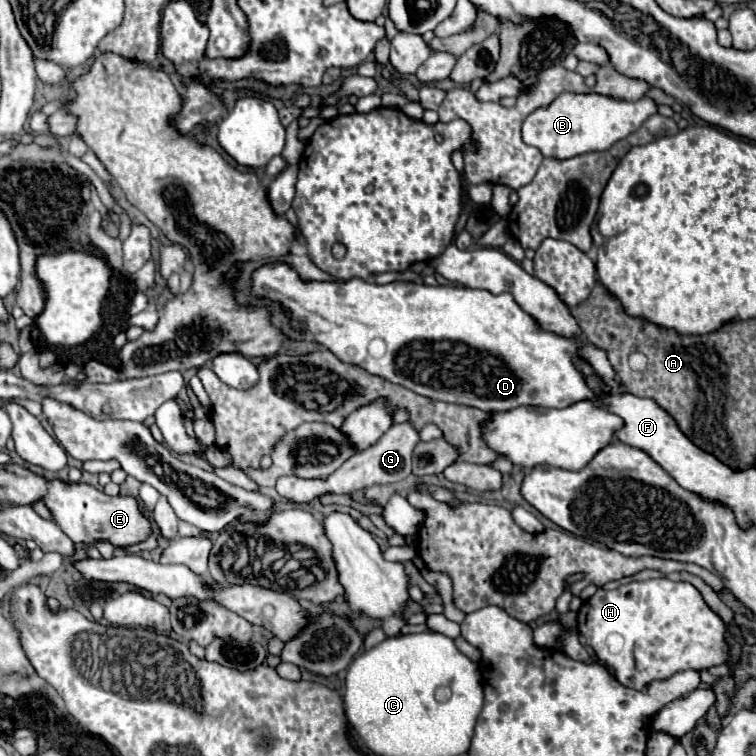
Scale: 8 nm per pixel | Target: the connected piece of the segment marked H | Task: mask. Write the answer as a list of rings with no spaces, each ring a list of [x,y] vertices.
[[[665,577],[631,581],[613,591],[597,589],[597,593],[585,601],[577,613],[577,631],[587,639],[587,645],[595,651],[595,655],[615,669],[617,681],[631,689],[643,689],[651,681],[667,679],[677,671],[703,671],[707,667],[729,661],[729,647],[723,641],[725,629],[725,621],[705,605],[693,585],[673,583]]]

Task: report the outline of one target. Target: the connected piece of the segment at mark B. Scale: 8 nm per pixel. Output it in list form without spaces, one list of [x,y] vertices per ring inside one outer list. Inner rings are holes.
[[[597,93],[589,95],[559,95],[549,107],[537,109],[523,123],[523,141],[541,149],[545,157],[569,159],[573,155],[583,155],[585,151],[605,151],[613,143],[625,139],[629,133],[637,131],[641,123],[657,113],[657,105],[651,97],[641,97],[639,101],[625,103],[617,99],[609,99]]]

